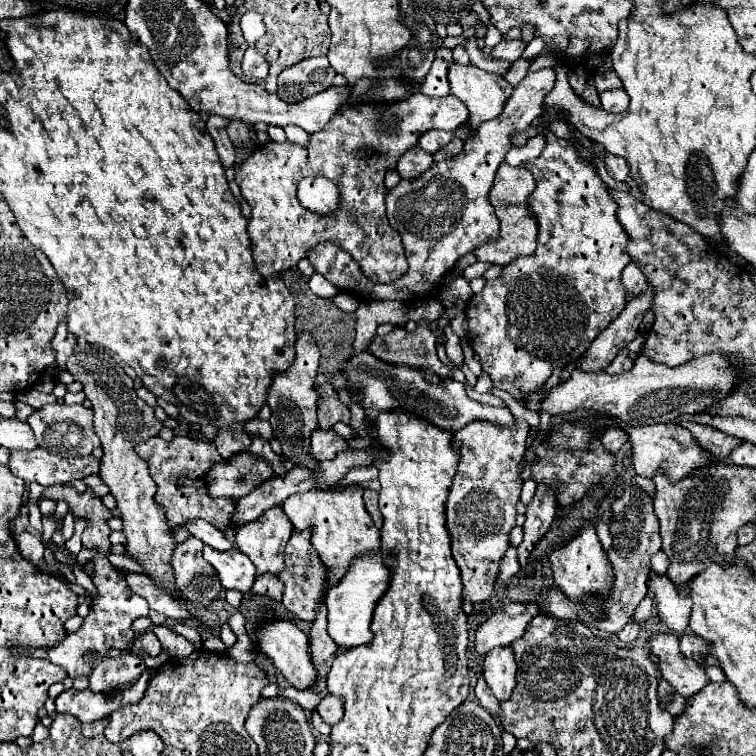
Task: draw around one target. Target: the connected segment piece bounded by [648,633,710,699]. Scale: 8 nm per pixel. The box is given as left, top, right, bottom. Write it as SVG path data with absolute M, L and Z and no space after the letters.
M654 633L650 639L650 651L660 657L660 671L662 677L674 687L678 695L684 699L696 695L702 687L710 683L704 667L686 659L678 649L678 637L666 633Z

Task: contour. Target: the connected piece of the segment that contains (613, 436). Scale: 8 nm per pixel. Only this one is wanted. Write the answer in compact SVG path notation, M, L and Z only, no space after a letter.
M608 427L606 431L604 431L604 435L602 435L602 445L610 451L610 453L616 453L624 443L628 441L628 435L626 435L626 431L622 429L622 427Z

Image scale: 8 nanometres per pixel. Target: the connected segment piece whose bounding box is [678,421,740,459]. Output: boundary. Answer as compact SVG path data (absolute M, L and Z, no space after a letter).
M678 421L678 423L680 423L682 427L686 427L686 429L698 439L698 443L700 443L706 451L710 451L714 457L718 457L718 459L730 457L732 449L738 447L738 443L740 443L740 439L730 437L730 435L726 435L726 433L714 429L714 427L708 427L708 425L686 423L686 421Z

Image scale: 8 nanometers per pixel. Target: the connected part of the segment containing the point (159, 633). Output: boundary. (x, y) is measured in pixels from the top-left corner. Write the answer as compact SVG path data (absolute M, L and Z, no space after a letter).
M160 625L160 627L154 627L152 631L154 631L156 637L160 639L162 647L170 653L170 657L184 657L184 655L190 655L190 653L196 649L188 639L176 635L176 633L170 631L168 627L162 627L162 625Z

